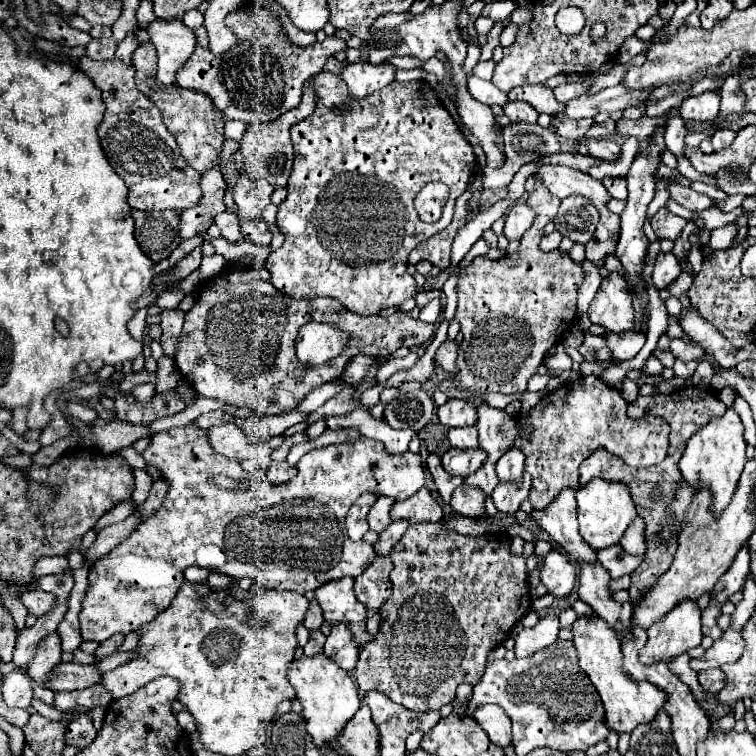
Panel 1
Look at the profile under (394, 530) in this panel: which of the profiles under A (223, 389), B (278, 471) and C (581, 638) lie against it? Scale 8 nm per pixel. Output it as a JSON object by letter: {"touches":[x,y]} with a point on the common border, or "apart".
{"A":"apart","B":"apart","C":"apart"}

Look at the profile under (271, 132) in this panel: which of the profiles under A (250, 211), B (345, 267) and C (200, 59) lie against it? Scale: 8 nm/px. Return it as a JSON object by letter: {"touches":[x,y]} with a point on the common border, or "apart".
{"A":{"touches":[258,179]},"B":{"touches":[294,125]},"C":{"touches":[283,112]}}

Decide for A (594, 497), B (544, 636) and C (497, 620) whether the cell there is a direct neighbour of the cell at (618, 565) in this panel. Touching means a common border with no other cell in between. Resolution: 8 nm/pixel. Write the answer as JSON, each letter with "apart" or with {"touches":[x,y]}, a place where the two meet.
{"A":{"touches":[608,546]},"B":"apart","C":"apart"}

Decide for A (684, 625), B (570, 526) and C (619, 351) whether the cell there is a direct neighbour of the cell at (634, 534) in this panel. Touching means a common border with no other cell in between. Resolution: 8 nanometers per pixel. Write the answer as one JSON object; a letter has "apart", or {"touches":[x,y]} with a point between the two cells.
{"A":"apart","B":"apart","C":"apart"}

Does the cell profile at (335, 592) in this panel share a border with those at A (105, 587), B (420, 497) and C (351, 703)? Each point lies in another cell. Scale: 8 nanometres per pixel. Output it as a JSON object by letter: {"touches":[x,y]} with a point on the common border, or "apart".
{"A":{"touches":[333,580]},"B":"apart","C":"apart"}

